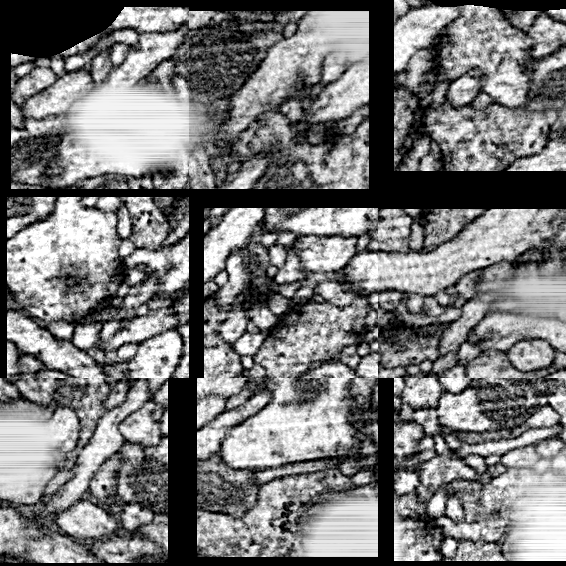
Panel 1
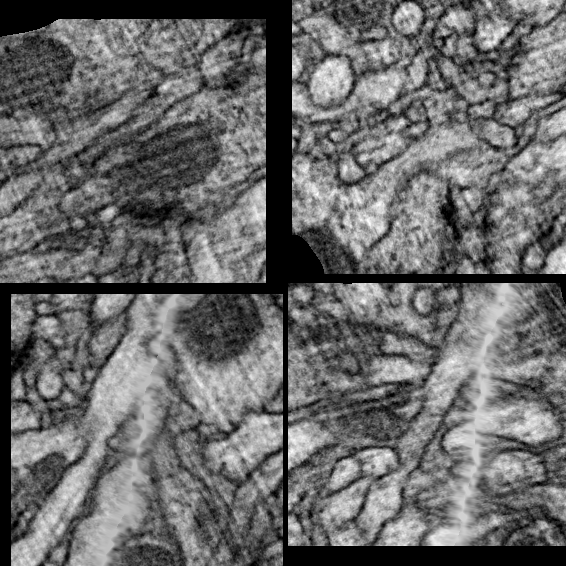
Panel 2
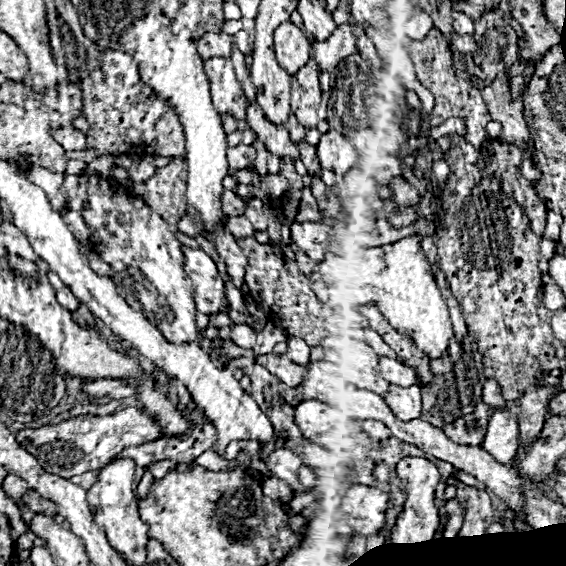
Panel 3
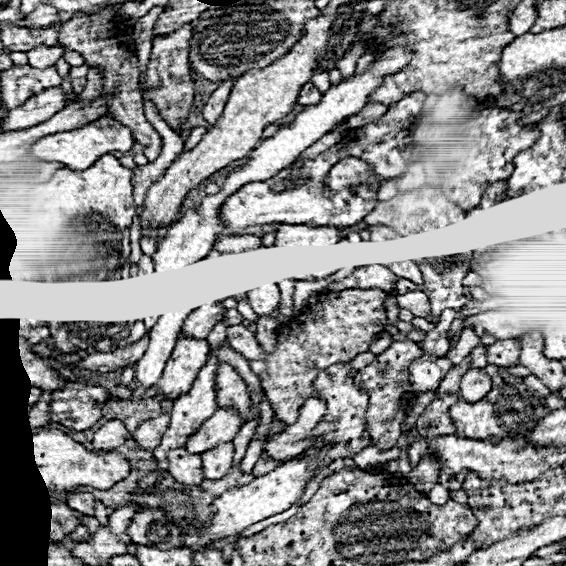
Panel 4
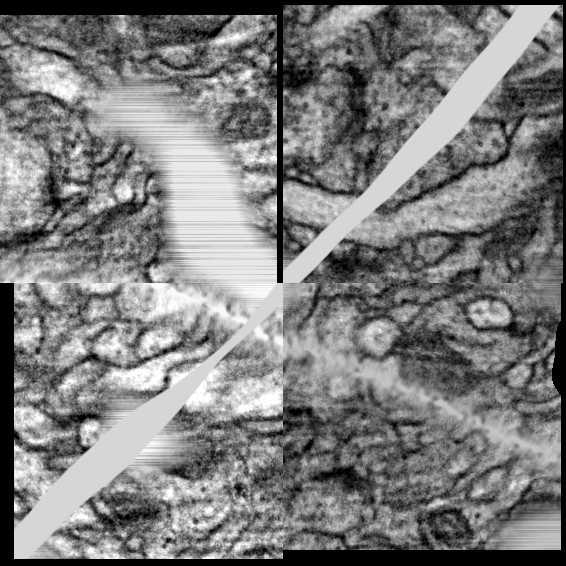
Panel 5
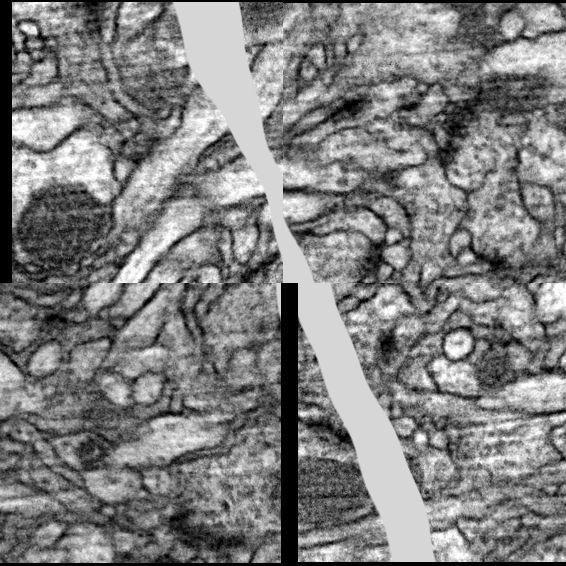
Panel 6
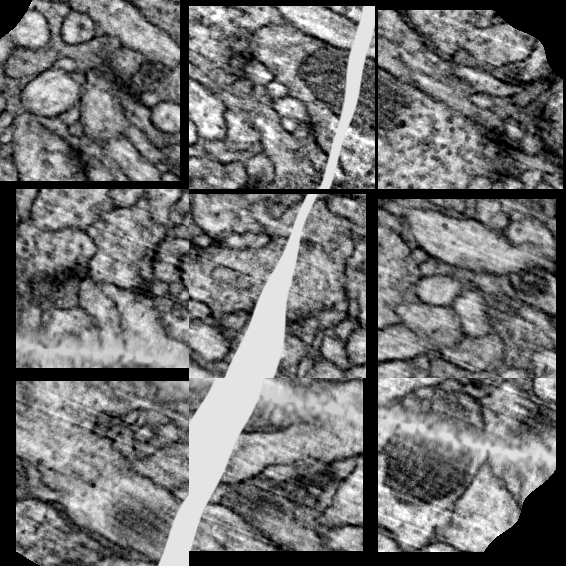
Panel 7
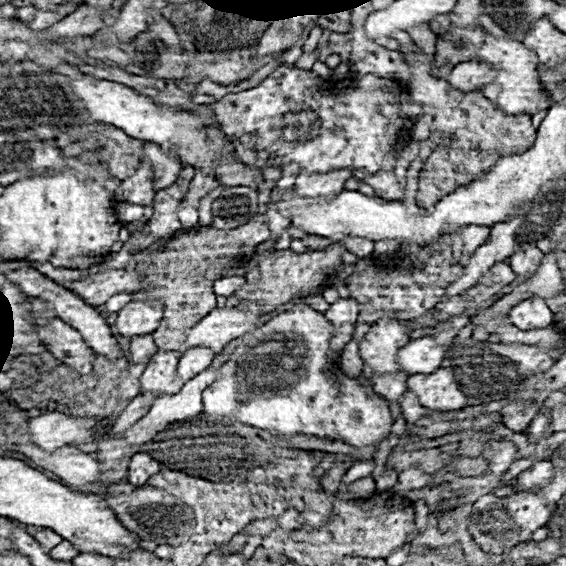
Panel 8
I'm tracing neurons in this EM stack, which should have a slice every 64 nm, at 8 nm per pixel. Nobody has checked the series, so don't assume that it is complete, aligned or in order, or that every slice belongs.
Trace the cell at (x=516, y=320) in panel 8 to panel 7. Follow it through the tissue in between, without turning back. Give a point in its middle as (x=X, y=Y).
(x=51, y=91)

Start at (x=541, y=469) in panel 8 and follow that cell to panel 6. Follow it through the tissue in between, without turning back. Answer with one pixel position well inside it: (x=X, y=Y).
(x=511, y=509)

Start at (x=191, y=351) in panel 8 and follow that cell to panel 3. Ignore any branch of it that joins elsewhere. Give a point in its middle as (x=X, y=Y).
(x=394, y=371)

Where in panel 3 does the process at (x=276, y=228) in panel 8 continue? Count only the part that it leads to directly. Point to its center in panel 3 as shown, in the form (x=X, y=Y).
(x=238, y=318)

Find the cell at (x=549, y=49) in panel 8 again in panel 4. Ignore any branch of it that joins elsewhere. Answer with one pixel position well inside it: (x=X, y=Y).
(x=555, y=13)

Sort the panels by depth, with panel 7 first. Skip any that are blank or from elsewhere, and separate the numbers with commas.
7, 6, 4, 2, 3, 1, 5, 8

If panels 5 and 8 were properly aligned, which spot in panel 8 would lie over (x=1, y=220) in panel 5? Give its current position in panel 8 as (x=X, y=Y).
(x=69, y=242)

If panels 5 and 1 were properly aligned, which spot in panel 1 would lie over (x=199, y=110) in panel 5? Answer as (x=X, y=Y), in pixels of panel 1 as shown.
(x=242, y=169)

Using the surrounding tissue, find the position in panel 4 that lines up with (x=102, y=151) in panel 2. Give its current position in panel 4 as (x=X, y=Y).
(x=432, y=560)

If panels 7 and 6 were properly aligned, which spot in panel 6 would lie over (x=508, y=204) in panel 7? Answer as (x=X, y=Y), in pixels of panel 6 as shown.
(x=155, y=497)

